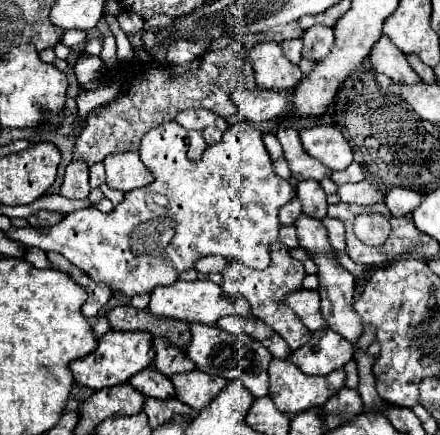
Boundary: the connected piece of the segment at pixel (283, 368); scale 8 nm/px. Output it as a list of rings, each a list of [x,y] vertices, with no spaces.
[[[272,358],[270,368],[268,368],[268,376],[270,376],[268,396],[274,400],[278,410],[282,410],[290,416],[304,412],[308,408],[326,404],[334,394],[338,394],[338,390],[344,388],[344,380],[346,380],[346,372],[342,368],[334,370],[326,376],[308,376],[308,374],[300,372],[300,368],[294,366],[290,360],[280,360],[280,358]]]

